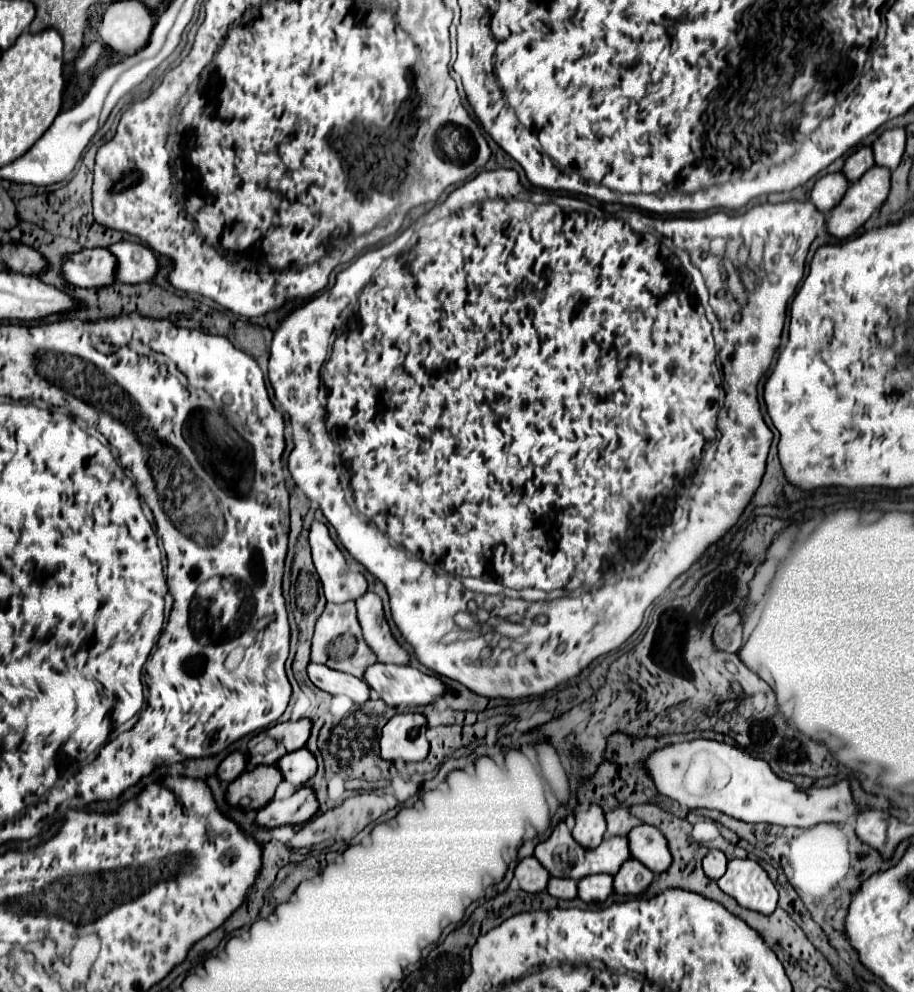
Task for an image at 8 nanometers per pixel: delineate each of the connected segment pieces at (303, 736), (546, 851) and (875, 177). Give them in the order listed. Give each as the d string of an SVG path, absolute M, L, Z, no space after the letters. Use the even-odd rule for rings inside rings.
M299 719L299 721L277 723L277 725L273 725L271 729L259 733L257 737L253 737L253 739L249 741L247 751L245 751L245 753L249 755L249 763L251 763L251 765L277 763L283 755L287 755L287 753L291 753L291 751L295 751L295 749L299 749L299 747L303 747L303 745L307 743L307 739L309 739L309 735L311 735L311 727L313 727L311 719ZM265 737L277 737L277 739L281 741L281 745L279 745L275 751L267 753L267 755L257 755L257 753L253 753L253 747L255 747L259 741L263 741Z
M559 823L551 837L535 847L535 857L543 863L543 867L553 875L553 877L571 877L575 881L583 879L585 875L595 875L595 873L605 873L605 875L617 875L621 869L621 863L631 857L629 851L629 841L625 837L605 837L603 843L597 849L583 849L571 835L569 843L569 829L565 823Z
M871 167L859 181L851 183L841 203L831 211L827 229L833 237L845 239L853 235L887 199L891 187L891 171L887 167Z

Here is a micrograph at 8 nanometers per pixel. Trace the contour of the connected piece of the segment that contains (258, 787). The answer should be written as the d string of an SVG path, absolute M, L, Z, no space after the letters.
M261 765L255 769L243 771L227 789L227 801L239 805L241 809L261 809L267 805L277 785L283 781L283 775L277 765Z

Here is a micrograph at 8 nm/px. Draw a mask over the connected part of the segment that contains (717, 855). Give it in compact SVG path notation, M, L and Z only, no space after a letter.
M711 849L711 851L705 855L705 859L703 859L703 871L705 871L705 875L707 875L709 879L717 881L719 877L723 877L725 869L727 869L727 857L725 857L721 851Z

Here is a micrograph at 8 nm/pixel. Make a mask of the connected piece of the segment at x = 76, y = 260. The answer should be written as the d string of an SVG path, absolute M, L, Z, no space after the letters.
M83 249L65 259L63 275L77 287L107 287L115 283L117 261L109 249Z

